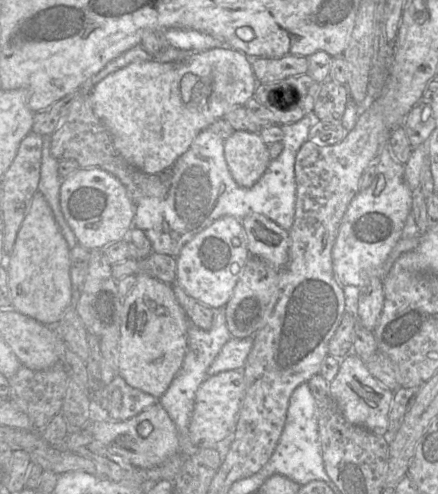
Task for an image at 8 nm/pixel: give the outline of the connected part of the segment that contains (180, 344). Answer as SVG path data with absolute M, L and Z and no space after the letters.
M145 273L137 274L135 285L122 301L118 374L131 387L159 399L181 369L190 324L172 285Z

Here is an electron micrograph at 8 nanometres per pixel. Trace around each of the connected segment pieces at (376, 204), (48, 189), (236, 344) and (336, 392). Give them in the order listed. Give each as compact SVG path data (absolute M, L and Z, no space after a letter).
M388 143L382 148L371 185L360 190L349 203L332 248L333 271L342 285L362 287L378 270L402 238L402 230L412 209L412 190L404 180L404 165L396 161Z
M43 142L38 191L41 192L47 200L63 237L71 250L77 244L77 239L67 224L60 207L60 186L62 178L58 173L58 165L59 160L51 155L50 149L46 148L46 142Z
M231 337L207 370L207 376L227 370L242 370L253 346L253 338Z
M350 353L340 362L339 371L329 383L330 396L336 402L344 418L351 424L361 426L379 435L387 435L389 411L394 397L391 391L381 385L369 372L366 363L355 353Z

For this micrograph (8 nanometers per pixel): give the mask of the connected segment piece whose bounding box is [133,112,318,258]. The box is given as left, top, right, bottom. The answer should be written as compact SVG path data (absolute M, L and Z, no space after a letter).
M311 112L297 122L280 125L283 131L283 150L277 158L269 162L264 174L249 188L240 187L233 180L224 157L224 140L209 129L200 131L189 149L166 172L161 193L139 200L133 226L148 237L153 252L175 258L194 235L224 216L242 219L251 213L258 213L289 231L293 224L296 203L296 155L309 139L309 130L317 121Z

